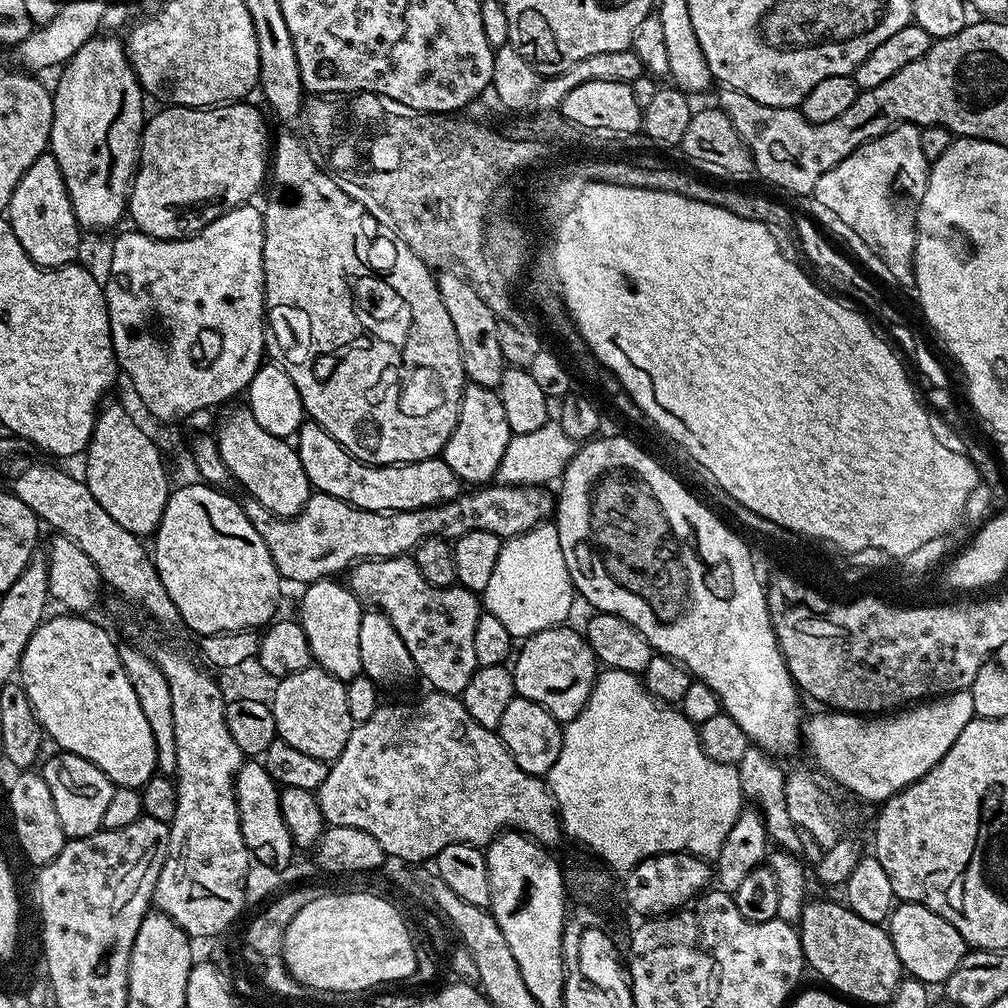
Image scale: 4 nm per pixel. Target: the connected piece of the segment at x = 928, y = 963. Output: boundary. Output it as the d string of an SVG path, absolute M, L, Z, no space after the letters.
M897 903L886 921L886 927L901 969L911 979L929 986L940 986L950 978L950 974L954 974L954 970L958 970L966 951L964 939L950 922L946 922L946 918L934 914L934 910L921 904Z

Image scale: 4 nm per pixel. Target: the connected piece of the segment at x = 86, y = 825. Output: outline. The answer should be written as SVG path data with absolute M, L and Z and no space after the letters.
M60 750L48 761L43 761L42 775L46 786L50 786L50 795L54 798L54 810L58 810L58 822L62 822L65 837L77 840L101 831L102 814L106 814L106 806L110 803L112 780L94 762L86 762L78 754Z

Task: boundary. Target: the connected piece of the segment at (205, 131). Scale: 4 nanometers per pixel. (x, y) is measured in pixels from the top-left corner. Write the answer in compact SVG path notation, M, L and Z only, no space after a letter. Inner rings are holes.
M225 102L219 106L209 106L206 108L182 108L179 106L164 106L164 107L161 107L161 109L162 109L161 112L156 112L153 114L153 116L151 113L151 115L149 115L147 117L147 120L146 120L146 123L144 126L144 131L140 137L140 150L138 153L138 167L137 167L137 169L133 175L132 186L131 186L131 189L128 193L127 215L130 217L130 220L131 220L131 216L132 216L133 222L136 223L133 225L135 225L135 227L137 229L139 229L139 231L145 232L146 235L148 235L148 236L153 236L154 239L156 239L156 240L185 240L185 238L187 238L187 236L195 236L196 233L200 232L203 228L205 228L206 226L210 226L210 222L214 222L222 214L226 214L232 208L238 208L242 204L249 203L249 201L251 201L253 199L251 196L254 195L255 192L258 191L259 188L263 186L263 184L265 187L266 173L269 171L269 168L270 168L270 160L269 160L269 157L267 160L267 158L264 157L264 155L266 155L267 152L269 155L269 152L270 152L270 136L269 136L269 140L268 140L268 128L266 125L264 125L263 114L260 113L259 110L256 109L254 105L244 104L244 103L248 103L248 102Z

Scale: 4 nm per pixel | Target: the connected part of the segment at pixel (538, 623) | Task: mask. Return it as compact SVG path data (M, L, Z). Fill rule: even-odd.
M542 522L538 527L523 532L521 536L507 537L501 543L498 566L494 566L494 574L490 577L490 586L482 604L487 612L498 618L498 622L502 622L502 626L506 626L506 630L510 630L513 638L527 638L547 628L563 625L572 608L572 596L574 597L572 579L566 570L566 558L562 558L556 525Z

